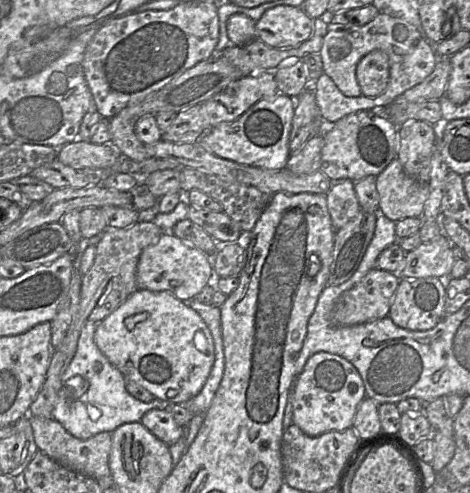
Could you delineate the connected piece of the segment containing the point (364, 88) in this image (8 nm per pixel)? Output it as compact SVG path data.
M373 50L363 56L356 67L356 78L363 96L377 97L386 89L390 77L388 56Z

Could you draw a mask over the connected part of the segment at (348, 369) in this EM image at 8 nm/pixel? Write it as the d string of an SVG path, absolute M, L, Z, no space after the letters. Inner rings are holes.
M317 352L306 362L289 394L293 424L308 436L353 427L357 409L366 397L365 387L357 369L346 359L328 352Z

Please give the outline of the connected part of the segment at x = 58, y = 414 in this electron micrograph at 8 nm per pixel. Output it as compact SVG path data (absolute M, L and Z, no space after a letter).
M86 322L84 324L84 326L82 327L81 333L80 333L79 339L78 339L78 343L77 343L75 355L73 356L70 364L68 365L67 369L65 370L65 372L62 376L62 388L59 391L58 401L52 411L52 418L55 419L57 422L59 422L71 435L73 435L74 437L81 439L81 440L89 439L101 432L112 433L116 428L118 428L119 426L126 424L126 423L140 422L143 415L152 409L163 409L163 410L169 411L170 405L176 405L176 403L170 403L170 402L162 401L159 399L153 399L150 402L142 402L142 401L134 398L132 395L130 395L126 389L127 381L126 381L124 375L121 373L121 371L119 369L117 369L107 359L107 357L99 350L99 348L96 345L95 340L94 340L96 327L97 327L97 324L94 322Z

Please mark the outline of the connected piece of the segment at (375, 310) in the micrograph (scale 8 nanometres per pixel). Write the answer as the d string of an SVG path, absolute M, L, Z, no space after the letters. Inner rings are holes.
M378 268L370 270L354 287L337 298L331 311L332 324L337 327L354 326L387 317L399 280L397 274Z

